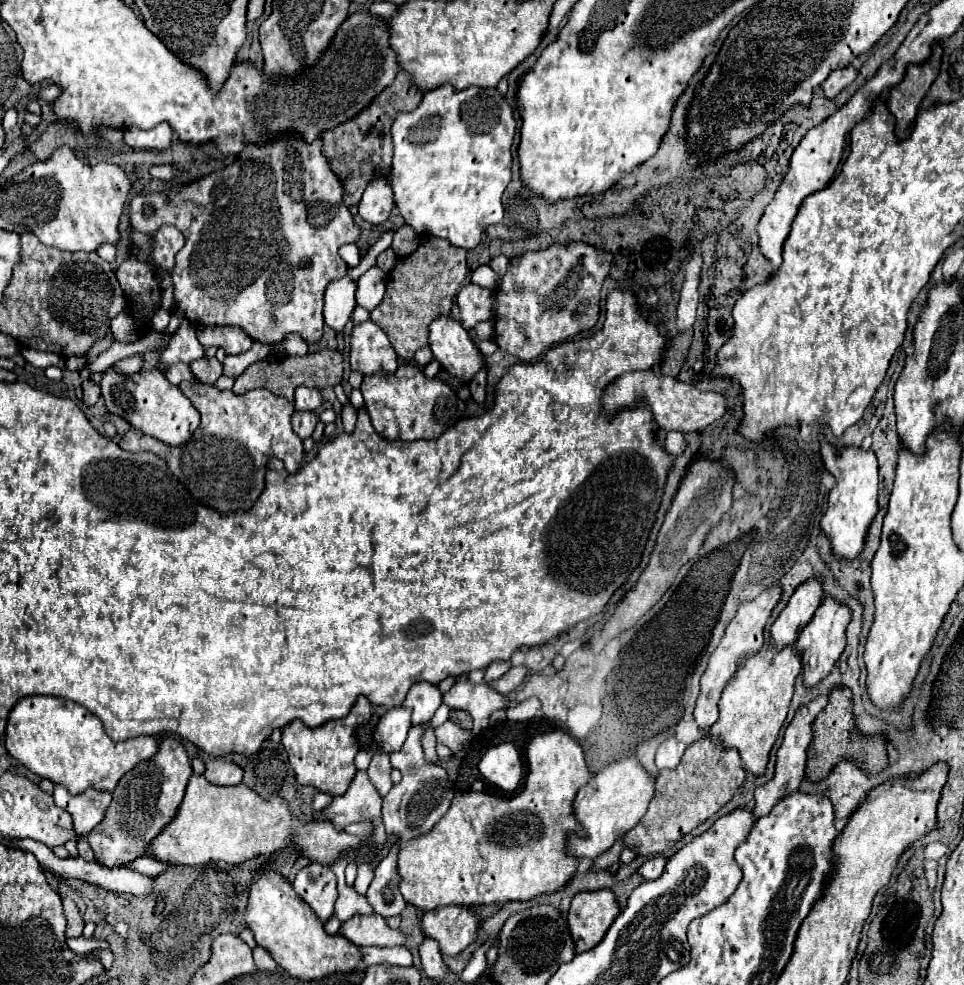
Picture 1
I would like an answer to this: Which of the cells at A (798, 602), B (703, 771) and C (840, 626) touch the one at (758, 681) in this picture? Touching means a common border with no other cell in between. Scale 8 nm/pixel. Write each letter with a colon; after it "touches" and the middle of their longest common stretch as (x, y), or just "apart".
A: touches (783, 647)
B: touches (729, 746)
C: touches (800, 656)

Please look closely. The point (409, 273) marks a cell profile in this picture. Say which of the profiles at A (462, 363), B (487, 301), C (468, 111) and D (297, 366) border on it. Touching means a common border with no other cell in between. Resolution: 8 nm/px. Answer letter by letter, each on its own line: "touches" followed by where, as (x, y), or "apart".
A: touches (431, 322)
B: touches (458, 290)
C: touches (447, 240)
D: apart

